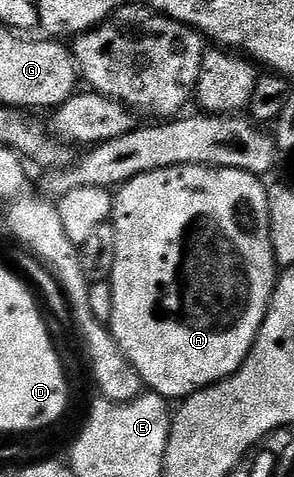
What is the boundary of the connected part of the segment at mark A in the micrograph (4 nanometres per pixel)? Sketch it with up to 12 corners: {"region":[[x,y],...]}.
{"region":[[257,174],[119,186],[110,332],[169,399],[231,377],[278,280]]}

